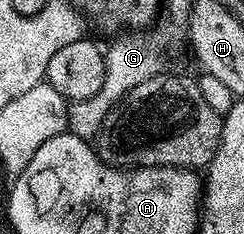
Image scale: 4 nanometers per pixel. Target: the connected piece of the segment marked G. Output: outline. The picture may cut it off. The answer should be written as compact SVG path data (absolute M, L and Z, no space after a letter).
M153 28L128 29L119 32L117 37L104 51L105 63L104 83L101 91L85 101L75 101L69 106L68 129L80 138L93 140L102 126L110 109L126 97L128 91L148 79L161 76L167 70L168 51L172 45L172 37L168 33L154 33Z

